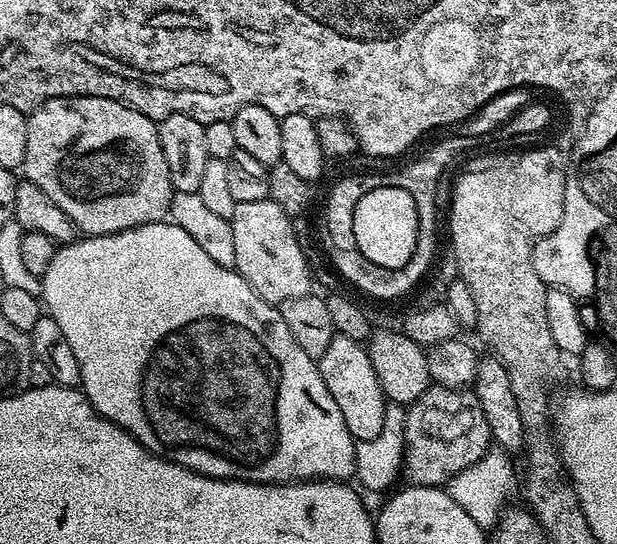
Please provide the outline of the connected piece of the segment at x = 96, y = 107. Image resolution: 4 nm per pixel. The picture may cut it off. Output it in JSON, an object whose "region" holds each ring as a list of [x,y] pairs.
{"region":[[[54,97],[41,103],[41,107],[34,109],[29,114],[27,122],[29,123],[29,143],[25,146],[22,176],[26,180],[37,183],[37,187],[41,187],[41,191],[45,191],[45,195],[49,195],[49,199],[53,199],[53,203],[57,203],[57,207],[61,207],[61,211],[65,211],[65,215],[69,215],[69,219],[75,224],[75,228],[80,234],[88,237],[100,237],[110,233],[120,233],[133,227],[157,223],[170,214],[173,190],[169,179],[169,163],[165,163],[165,151],[161,151],[159,127],[156,122],[141,115],[141,111],[123,104],[122,101],[114,101],[108,97]]]}

